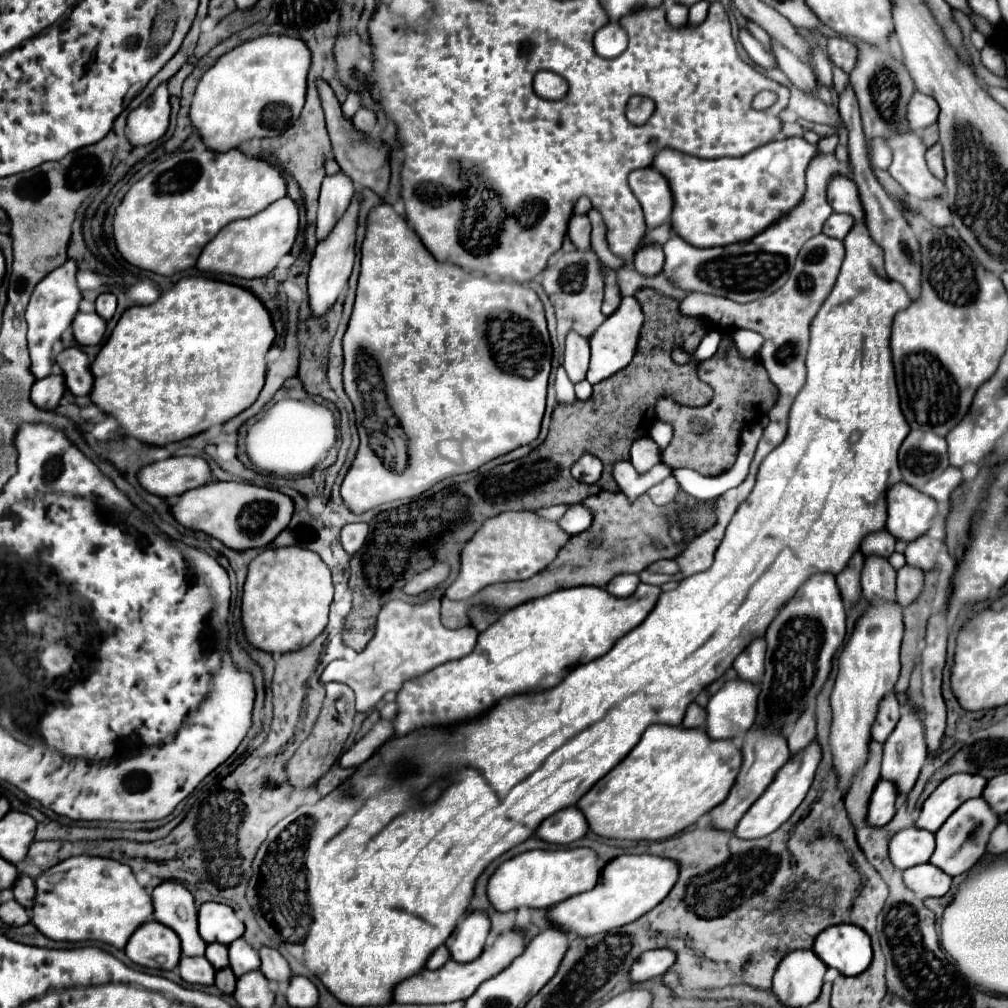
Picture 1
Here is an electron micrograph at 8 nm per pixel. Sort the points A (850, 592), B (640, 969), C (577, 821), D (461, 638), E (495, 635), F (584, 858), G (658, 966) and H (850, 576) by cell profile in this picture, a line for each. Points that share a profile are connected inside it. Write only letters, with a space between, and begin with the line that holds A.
A H
B G
C
D
E
F

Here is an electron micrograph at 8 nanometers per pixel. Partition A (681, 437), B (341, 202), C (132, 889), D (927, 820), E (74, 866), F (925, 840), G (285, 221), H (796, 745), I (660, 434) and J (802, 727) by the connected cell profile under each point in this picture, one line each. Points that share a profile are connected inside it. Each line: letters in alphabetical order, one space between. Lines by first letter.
A
B
C E
D
F
G
H J
I

